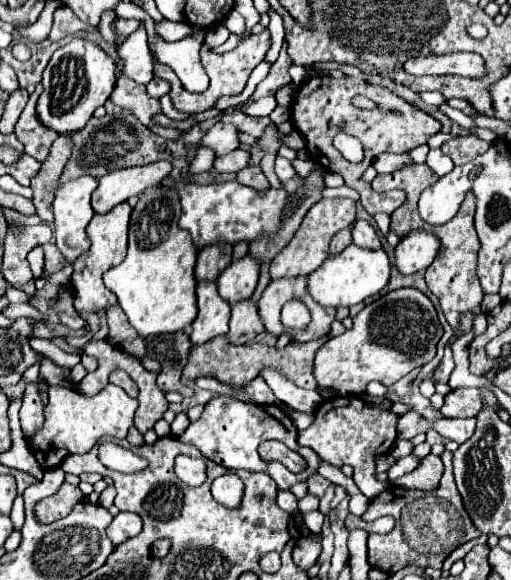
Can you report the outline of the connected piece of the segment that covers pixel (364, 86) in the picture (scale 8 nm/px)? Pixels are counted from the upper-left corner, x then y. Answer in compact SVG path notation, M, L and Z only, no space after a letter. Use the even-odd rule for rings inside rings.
M310 77L310 79L306 79L294 97L294 105L290 107L290 117L292 117L294 127L306 139L306 151L308 151L310 159L316 161L318 165L322 165L324 169L342 175L346 185L360 193L360 203L364 205L364 209L370 215L374 215L376 211L390 215L406 201L404 195L380 195L366 181L362 181L362 175L370 167L370 161L374 161L376 155L386 153L386 151L390 151L390 153L412 151L414 147L424 145L432 135L436 135L442 129L440 121L436 121L432 115L424 113L416 105L410 105L408 101L404 101L402 97L398 97L396 93L392 93L380 85L368 85L366 81L362 81L358 77L340 77L340 79ZM354 95L366 95L378 107L372 111L358 109L352 105ZM338 131L346 131L362 141L364 153L366 153L362 163L354 165L346 159L340 159L340 153L332 145L332 139Z

